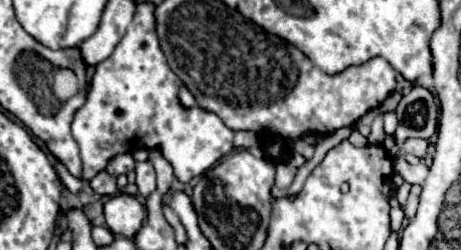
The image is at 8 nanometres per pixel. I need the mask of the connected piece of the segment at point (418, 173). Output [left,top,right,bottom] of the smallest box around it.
[395,157,427,185]

